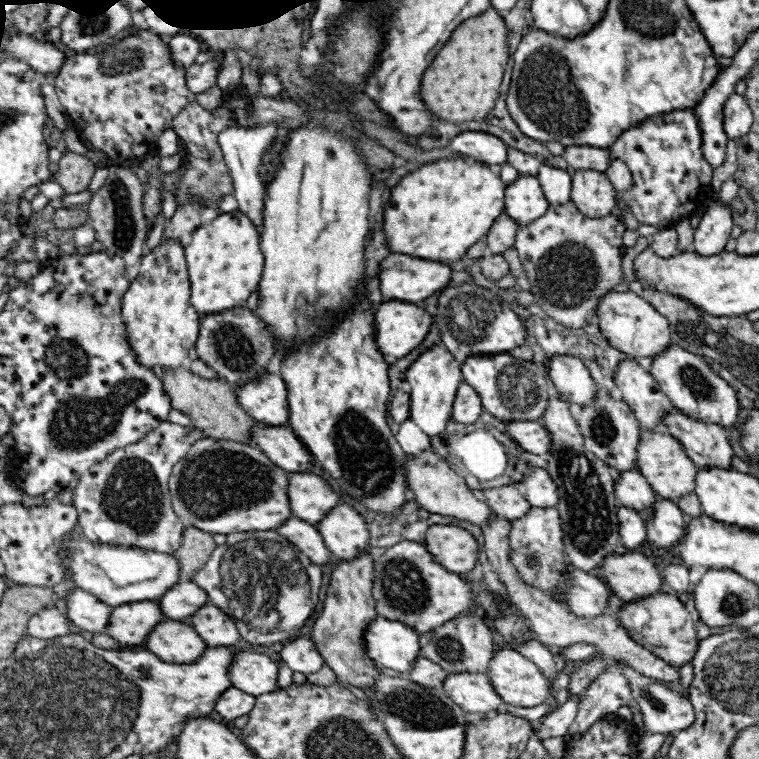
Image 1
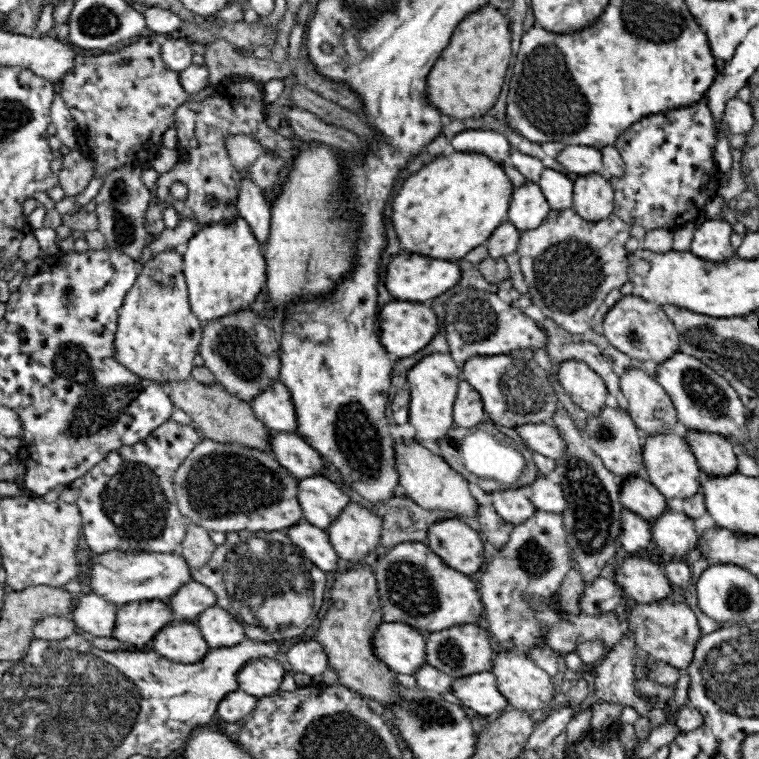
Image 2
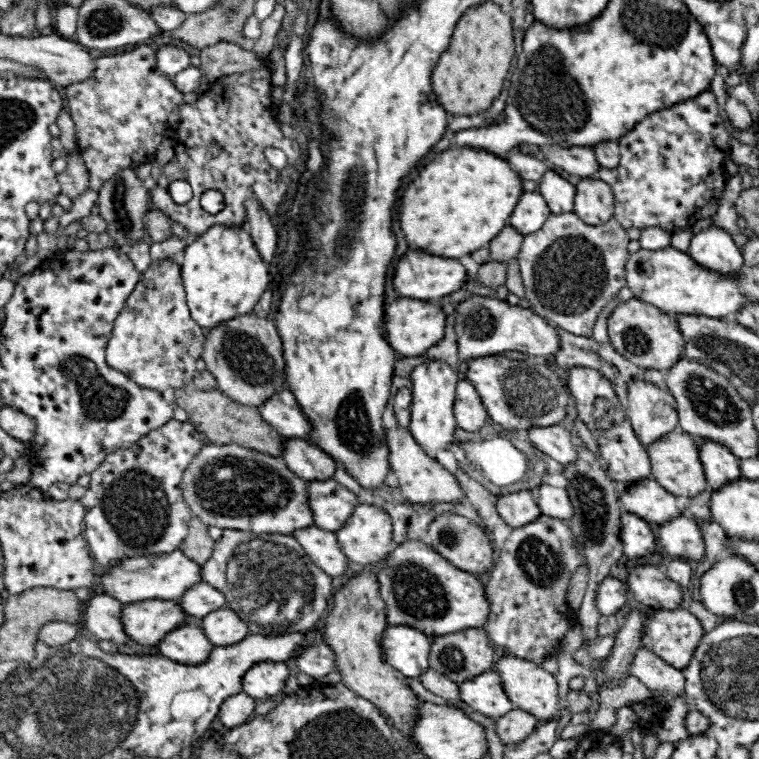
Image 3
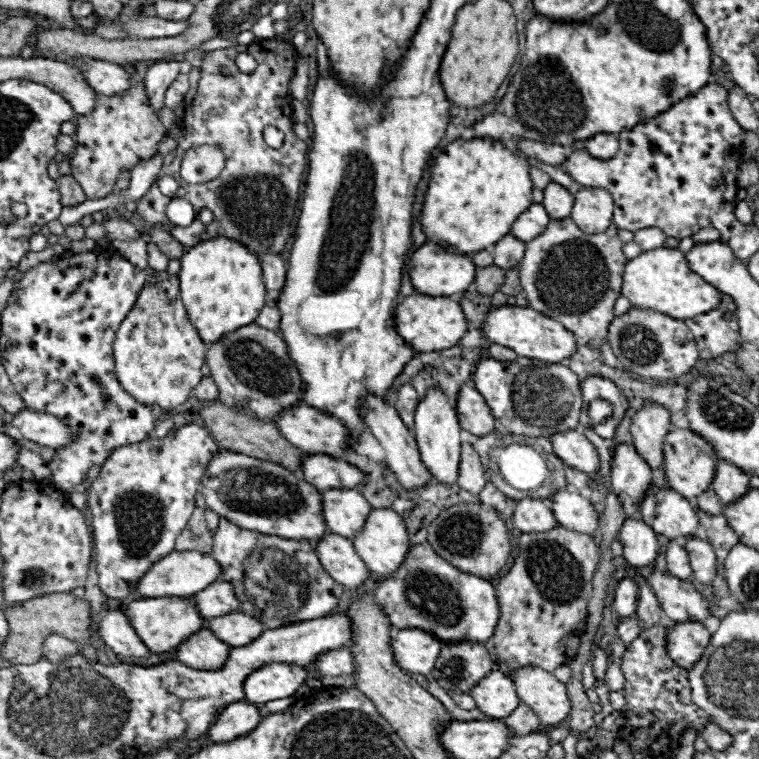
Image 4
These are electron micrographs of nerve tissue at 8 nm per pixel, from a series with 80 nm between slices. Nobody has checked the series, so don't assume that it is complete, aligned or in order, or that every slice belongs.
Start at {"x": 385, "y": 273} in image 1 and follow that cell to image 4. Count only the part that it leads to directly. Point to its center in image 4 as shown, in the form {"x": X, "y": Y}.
{"x": 436, "y": 272}

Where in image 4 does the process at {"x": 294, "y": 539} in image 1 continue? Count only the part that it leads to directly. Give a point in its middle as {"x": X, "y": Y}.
{"x": 338, "y": 557}

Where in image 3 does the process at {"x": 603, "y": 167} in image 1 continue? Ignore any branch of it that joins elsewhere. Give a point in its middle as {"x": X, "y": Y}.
{"x": 580, "y": 161}

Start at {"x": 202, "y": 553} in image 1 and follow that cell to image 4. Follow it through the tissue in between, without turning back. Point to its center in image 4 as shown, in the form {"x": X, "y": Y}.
{"x": 198, "y": 536}

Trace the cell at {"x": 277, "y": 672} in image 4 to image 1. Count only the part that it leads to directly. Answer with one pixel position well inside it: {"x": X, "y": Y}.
{"x": 252, "y": 672}

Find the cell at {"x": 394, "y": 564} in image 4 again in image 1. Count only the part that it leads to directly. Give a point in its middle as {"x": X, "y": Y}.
{"x": 344, "y": 533}

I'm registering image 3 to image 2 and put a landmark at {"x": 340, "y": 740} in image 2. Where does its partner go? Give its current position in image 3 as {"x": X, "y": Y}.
{"x": 340, "y": 740}

